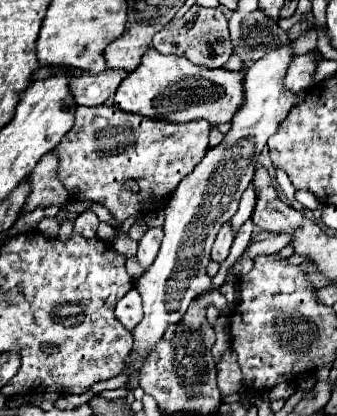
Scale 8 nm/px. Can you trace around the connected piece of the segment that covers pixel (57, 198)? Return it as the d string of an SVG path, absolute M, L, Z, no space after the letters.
M49 151L43 155L43 159L37 163L37 167L31 173L31 195L27 199L27 205L23 209L23 215L33 211L35 207L49 207L49 205L61 205L69 199L69 191L63 187L63 183L57 177L59 169L59 157Z

